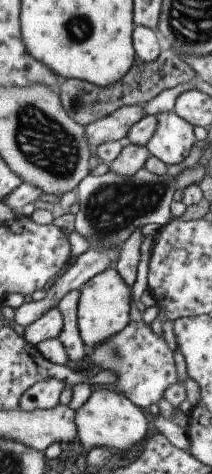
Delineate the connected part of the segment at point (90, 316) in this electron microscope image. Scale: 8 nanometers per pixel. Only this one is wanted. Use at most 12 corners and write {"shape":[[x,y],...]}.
{"shape":[[116,268],[81,288],[77,324],[87,350],[125,330],[131,288]]}

